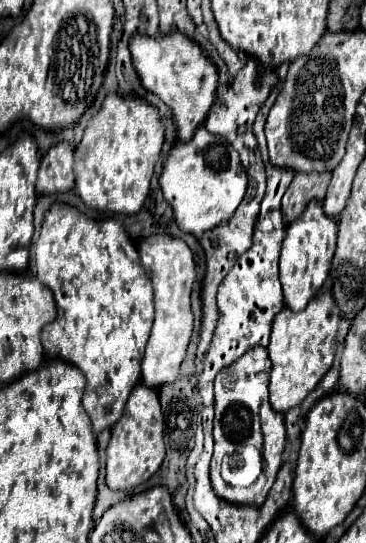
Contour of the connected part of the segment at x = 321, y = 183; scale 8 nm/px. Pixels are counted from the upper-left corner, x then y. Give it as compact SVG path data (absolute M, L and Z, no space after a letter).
M297 173L281 203L283 221L291 223L293 219L297 219L301 215L301 211L305 211L309 201L321 203L325 199L329 181L331 181L329 173L311 173L311 175Z

